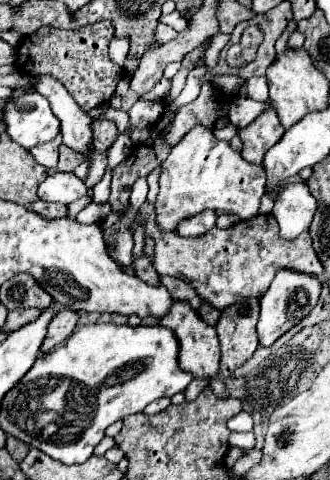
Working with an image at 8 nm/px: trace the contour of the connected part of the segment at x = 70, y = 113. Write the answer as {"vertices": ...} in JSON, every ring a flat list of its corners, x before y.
{"vertices":[[51,76,35,80,33,86,49,100,53,114,61,120,61,136,65,146,85,154,93,136,93,118,89,118,89,114,77,106,73,96]]}

